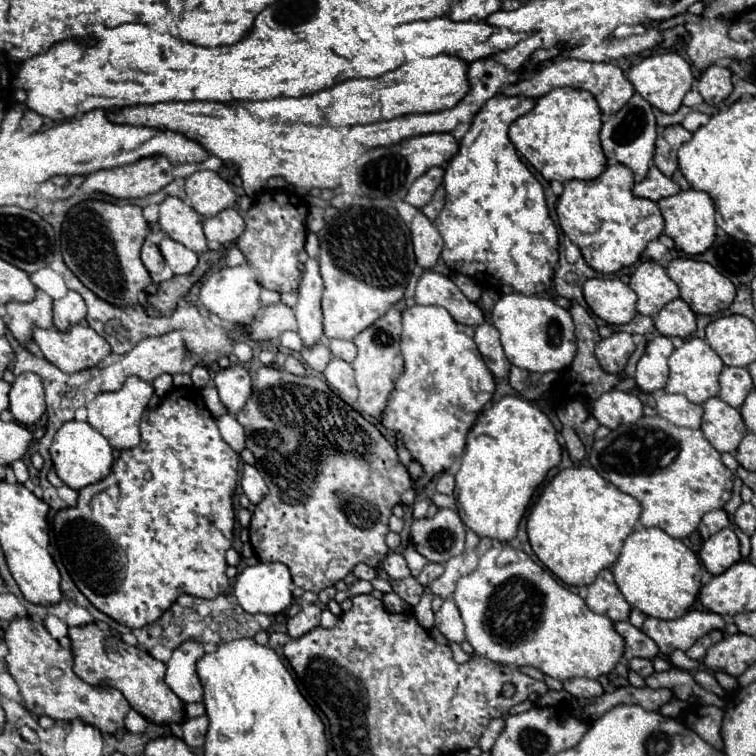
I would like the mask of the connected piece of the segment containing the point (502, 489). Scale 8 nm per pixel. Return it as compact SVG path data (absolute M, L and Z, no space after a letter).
M519 396L501 398L471 428L461 468L455 474L455 496L463 524L481 538L513 540L533 492L559 462L561 446L551 420Z

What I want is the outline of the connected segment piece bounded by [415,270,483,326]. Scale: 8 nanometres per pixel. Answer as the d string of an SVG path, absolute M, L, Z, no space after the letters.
M427 270L415 290L417 304L435 304L449 310L449 314L459 322L467 326L479 326L483 324L483 312L477 304L469 302L463 292L455 286L455 282L449 276L443 276L439 272Z

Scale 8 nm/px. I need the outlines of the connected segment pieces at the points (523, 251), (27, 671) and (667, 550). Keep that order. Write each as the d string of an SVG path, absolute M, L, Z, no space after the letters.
M495 96L487 100L487 104L473 118L469 132L459 142L459 152L445 168L445 206L435 218L435 228L439 228L445 242L441 254L445 264L467 276L477 276L475 280L481 286L495 288L501 294L519 292L525 296L535 296L545 292L553 280L559 260L559 232L549 218L543 188L519 160L517 150L507 136L509 124L533 110L533 104L535 100L525 96Z
M15 618L5 628L5 642L9 654L5 656L7 670L21 688L23 704L35 716L49 716L57 722L83 720L103 734L115 734L125 728L125 716L131 710L125 696L117 688L95 688L79 680L73 672L71 650L61 648L61 644L47 632L47 628L29 618Z
M641 528L627 536L617 562L611 566L625 600L645 616L673 620L683 616L701 588L701 562L689 546L667 536L661 528Z

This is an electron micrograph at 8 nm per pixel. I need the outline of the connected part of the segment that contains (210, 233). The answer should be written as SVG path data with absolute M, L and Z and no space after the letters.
M227 208L217 216L203 220L203 230L207 240L215 240L219 244L235 242L243 234L243 228L245 228L245 220L235 208Z

